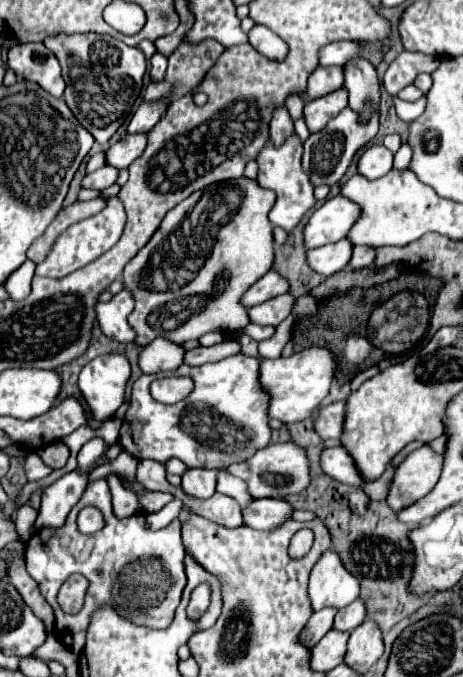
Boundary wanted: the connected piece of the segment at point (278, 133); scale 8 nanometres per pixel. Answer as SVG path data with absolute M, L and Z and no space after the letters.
M279 107L279 111L275 111L273 121L271 121L271 141L275 147L281 147L291 135L293 135L293 121L287 113L285 107Z

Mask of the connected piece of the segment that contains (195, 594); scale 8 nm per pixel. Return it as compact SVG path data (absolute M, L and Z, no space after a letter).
M208 583L197 586L191 594L186 612L191 621L198 620L210 604L211 588Z

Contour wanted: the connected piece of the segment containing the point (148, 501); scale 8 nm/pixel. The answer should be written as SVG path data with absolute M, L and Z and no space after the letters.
M141 487L137 491L137 497L139 497L139 505L145 513L155 513L159 511L161 507L165 507L169 501L173 501L175 497L171 493L161 493L161 491L151 491L151 489L145 489Z

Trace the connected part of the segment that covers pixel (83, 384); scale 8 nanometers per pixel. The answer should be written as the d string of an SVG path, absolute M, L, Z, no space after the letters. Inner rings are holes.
M123 353L99 355L89 361L79 375L81 395L91 411L93 421L105 423L125 401L131 365Z

